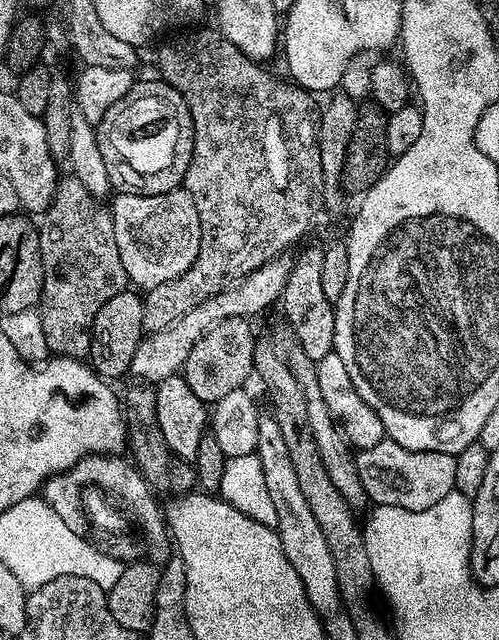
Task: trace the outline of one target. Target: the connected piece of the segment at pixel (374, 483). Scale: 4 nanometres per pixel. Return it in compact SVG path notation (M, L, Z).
M391 441L375 444L370 450L357 450L355 454L359 480L365 489L366 499L379 506L407 508L411 512L423 512L443 496L455 489L454 455L447 452L412 450Z

